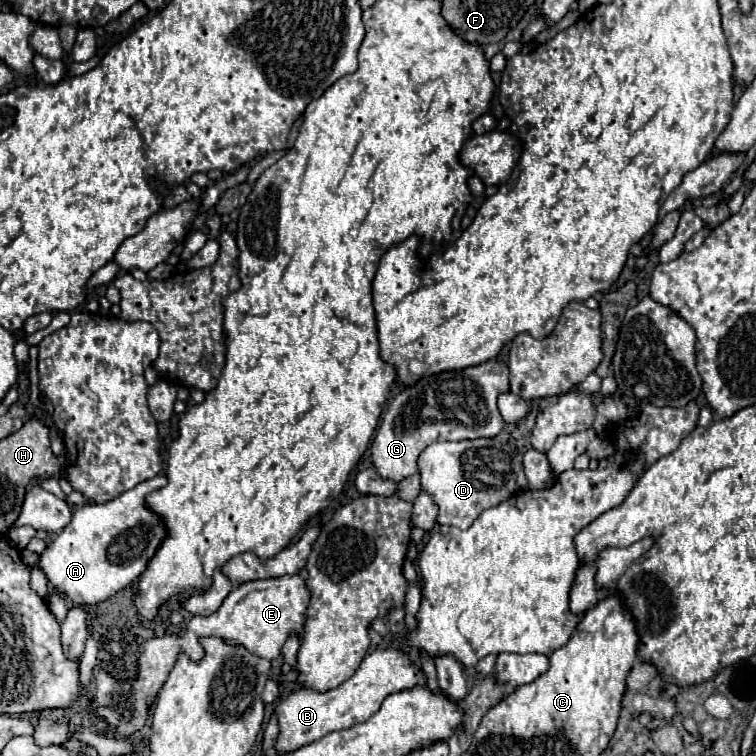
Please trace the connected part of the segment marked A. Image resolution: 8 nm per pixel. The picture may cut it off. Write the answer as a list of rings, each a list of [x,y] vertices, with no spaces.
[[[155,476],[119,494],[111,502],[79,506],[73,512],[73,520],[39,556],[37,566],[47,576],[51,586],[59,594],[65,594],[73,606],[93,606],[105,602],[137,580],[165,536],[159,518],[145,508],[145,496],[165,484],[165,476]]]

